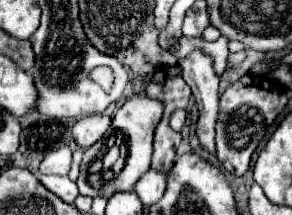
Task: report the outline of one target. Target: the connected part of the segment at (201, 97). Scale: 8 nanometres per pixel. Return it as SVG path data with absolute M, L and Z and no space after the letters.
M191 51L185 59L179 59L181 75L185 83L191 87L191 93L199 105L199 121L197 135L201 145L215 155L215 119L219 105L219 75L213 69L213 59L201 51Z

